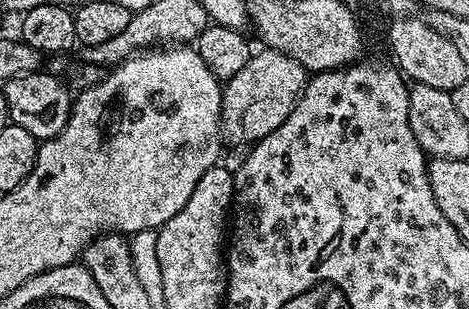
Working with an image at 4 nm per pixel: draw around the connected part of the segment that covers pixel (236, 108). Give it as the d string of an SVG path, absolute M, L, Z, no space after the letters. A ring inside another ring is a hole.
M266 48L252 53L249 64L237 72L237 76L226 79L223 86L223 113L221 134L235 146L250 147L261 141L269 132L281 128L281 124L295 107L299 94L307 87L309 71L297 60L276 50Z

